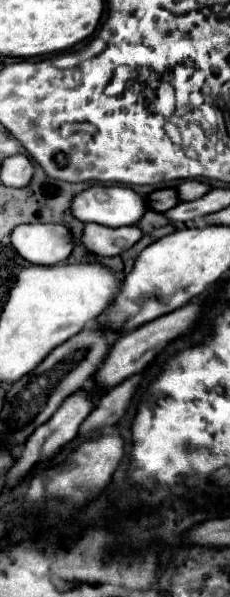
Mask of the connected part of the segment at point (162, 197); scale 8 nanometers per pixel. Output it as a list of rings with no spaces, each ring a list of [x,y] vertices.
[[[163,188],[163,190],[155,190],[147,196],[147,206],[159,214],[167,212],[169,208],[173,208],[175,204],[179,204],[177,192],[173,188]]]

